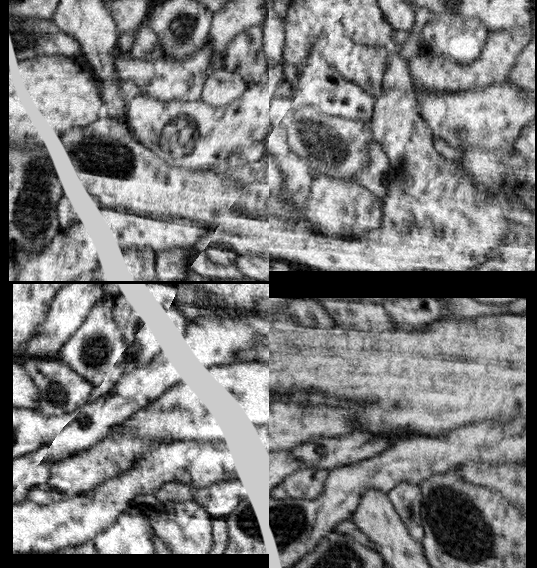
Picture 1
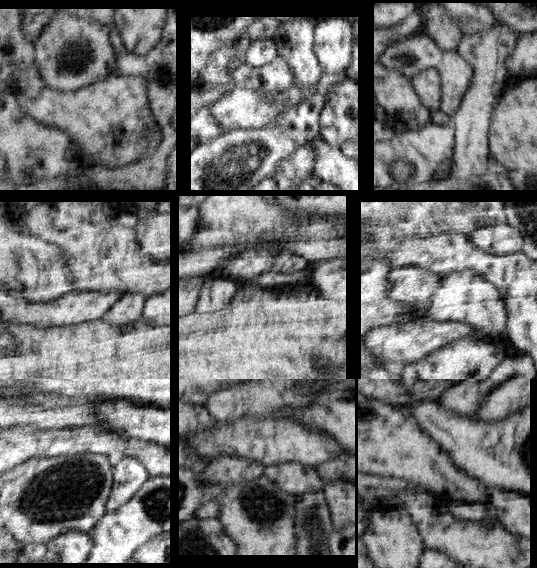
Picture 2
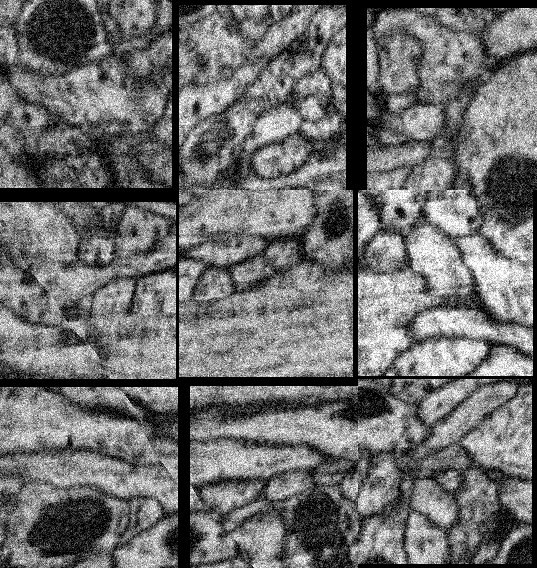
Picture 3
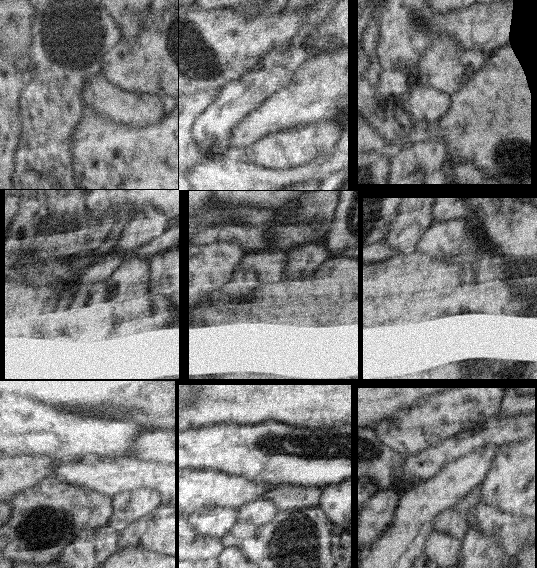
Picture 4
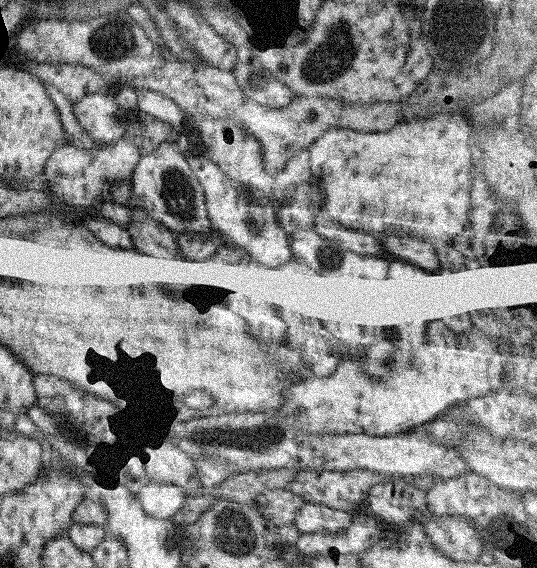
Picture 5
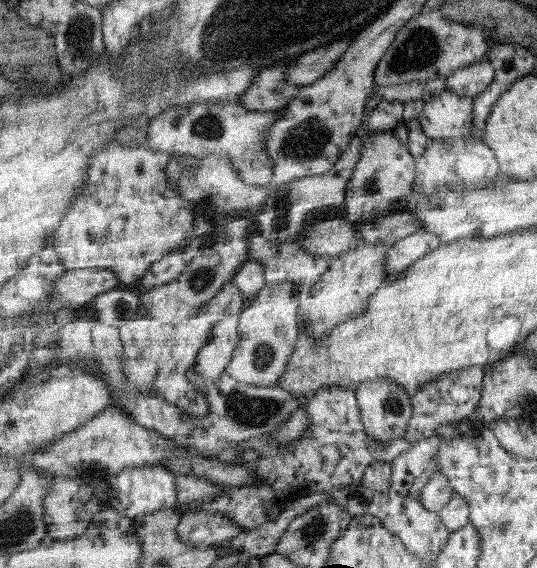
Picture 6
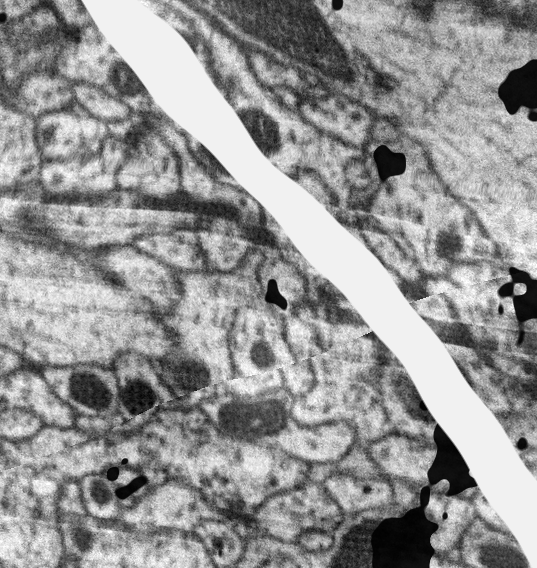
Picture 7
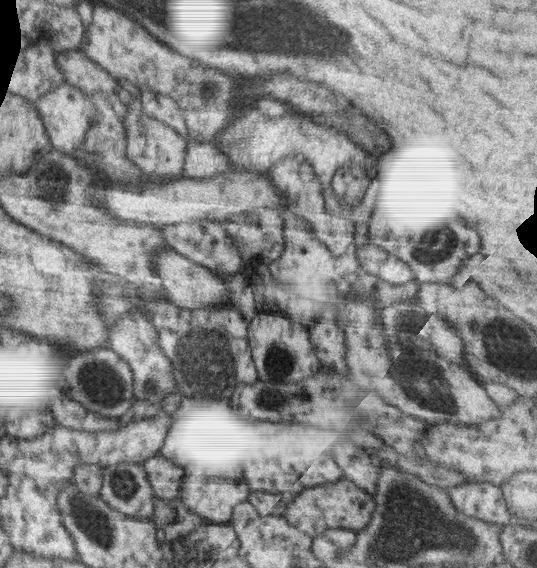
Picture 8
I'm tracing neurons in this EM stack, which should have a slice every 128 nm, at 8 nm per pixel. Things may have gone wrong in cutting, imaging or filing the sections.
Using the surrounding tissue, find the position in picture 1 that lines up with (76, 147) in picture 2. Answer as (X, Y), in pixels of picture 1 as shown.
(456, 122)

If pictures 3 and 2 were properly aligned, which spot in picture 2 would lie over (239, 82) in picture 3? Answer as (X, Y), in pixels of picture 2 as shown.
(274, 104)

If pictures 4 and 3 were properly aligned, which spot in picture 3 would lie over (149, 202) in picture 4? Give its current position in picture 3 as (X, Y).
(137, 222)

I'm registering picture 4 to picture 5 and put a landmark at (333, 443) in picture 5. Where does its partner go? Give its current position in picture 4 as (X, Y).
(199, 446)

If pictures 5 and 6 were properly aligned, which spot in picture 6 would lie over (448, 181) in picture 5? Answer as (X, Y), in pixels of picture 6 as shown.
(80, 201)

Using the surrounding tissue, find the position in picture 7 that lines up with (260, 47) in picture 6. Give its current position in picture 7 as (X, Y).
(286, 39)

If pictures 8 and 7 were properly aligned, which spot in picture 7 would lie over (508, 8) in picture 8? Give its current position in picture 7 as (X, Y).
(505, 4)

